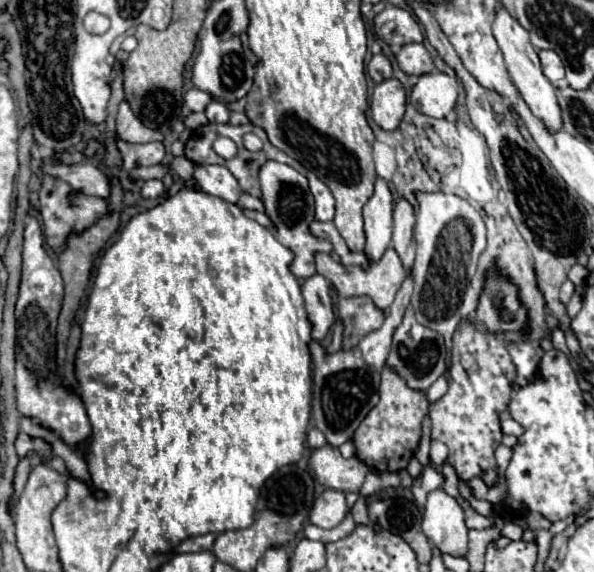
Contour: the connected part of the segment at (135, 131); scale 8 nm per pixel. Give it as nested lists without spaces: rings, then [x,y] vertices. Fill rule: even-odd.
[[[121,101],[117,113],[117,135],[129,143],[149,143],[149,141],[163,141],[165,135],[161,131],[145,127],[131,111],[127,101]]]

